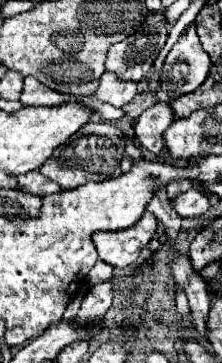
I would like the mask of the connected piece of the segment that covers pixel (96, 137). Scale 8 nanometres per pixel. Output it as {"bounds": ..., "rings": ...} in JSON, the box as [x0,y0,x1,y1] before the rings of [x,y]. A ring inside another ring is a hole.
{"bounds":[39,123,125,189],"rings":[[[89,123],[81,127],[67,143],[59,145],[53,151],[53,155],[41,165],[39,171],[51,181],[55,181],[61,189],[75,189],[89,181],[113,179],[121,175],[121,169],[119,169],[119,161],[123,159],[121,147],[119,147],[121,137],[125,137],[125,133],[111,123]]]}

